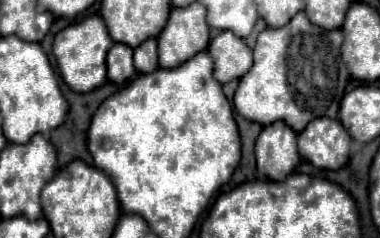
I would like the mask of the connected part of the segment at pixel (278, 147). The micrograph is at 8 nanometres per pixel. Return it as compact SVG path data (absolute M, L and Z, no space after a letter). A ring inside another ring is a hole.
M280 120L266 126L256 140L256 162L262 176L276 182L286 180L300 162L296 132Z

